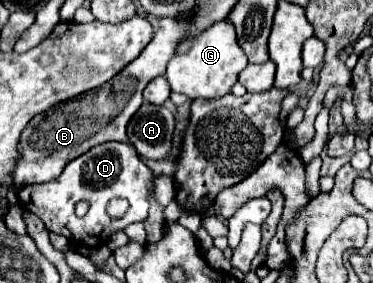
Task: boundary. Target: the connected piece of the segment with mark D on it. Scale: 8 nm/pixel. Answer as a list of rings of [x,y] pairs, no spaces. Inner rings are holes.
[[[102,143],[92,147],[64,167],[62,175],[38,185],[28,185],[20,189],[18,197],[24,203],[24,209],[38,215],[46,229],[52,233],[60,233],[68,239],[80,243],[106,243],[110,235],[126,229],[130,223],[144,221],[148,215],[148,199],[154,189],[154,173],[142,163],[136,149],[128,143]],[[112,197],[124,197],[130,201],[130,211],[122,219],[110,219],[106,213],[106,205]],[[78,201],[88,203],[88,213],[84,217],[74,215],[74,205]]]

